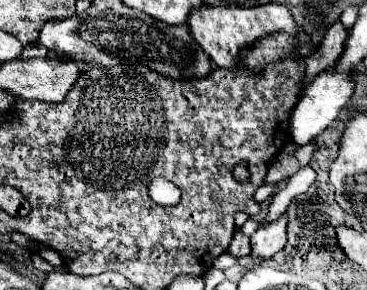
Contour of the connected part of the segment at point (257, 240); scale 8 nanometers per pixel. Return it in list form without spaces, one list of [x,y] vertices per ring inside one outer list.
[[[285,215],[271,225],[259,227],[251,235],[251,255],[261,257],[261,259],[271,259],[287,243],[285,229],[287,229],[287,217]]]

